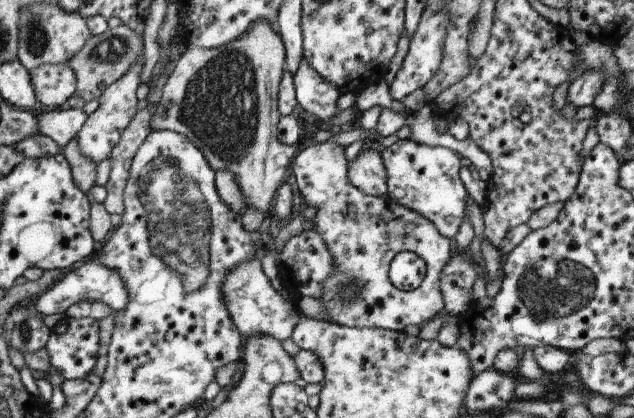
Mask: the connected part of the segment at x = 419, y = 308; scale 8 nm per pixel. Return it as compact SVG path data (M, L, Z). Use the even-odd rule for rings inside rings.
M325 141L322 143L311 144L304 150L301 150L294 156L292 161L293 178L295 178L301 198L307 206L316 209L315 215L311 218L312 230L321 236L321 240L325 243L325 248L331 254L333 260L332 274L327 278L323 278L321 282L321 290L319 290L319 300L324 307L324 315L322 321L328 319L327 322L342 327L373 327L389 331L403 331L408 325L420 327L423 323L427 323L435 314L443 313L443 298L439 293L439 272L441 268L447 264L449 260L449 238L441 236L435 226L423 218L421 214L407 210L399 204L395 204L393 200L389 200L387 194L383 196L367 196L363 192L359 192L346 177L346 158L344 147L338 146L333 142ZM401 251L411 251L418 254L425 262L426 271L421 284L413 290L401 291L397 290L391 282L387 269L389 262L393 257ZM351 281L360 282L361 290L351 294L351 296L341 296L341 290L345 288L353 288Z

